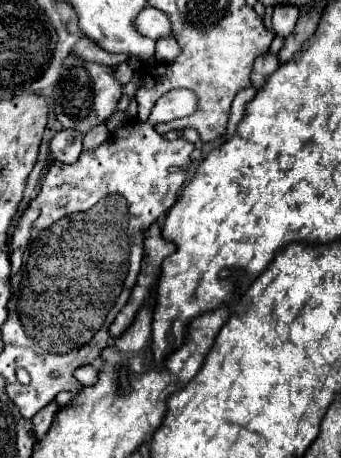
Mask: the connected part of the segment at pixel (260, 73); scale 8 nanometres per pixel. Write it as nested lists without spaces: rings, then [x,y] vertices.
[[[264,53],[258,55],[254,61],[254,69],[252,69],[252,83],[256,89],[260,89],[264,85],[264,81],[278,69],[278,55],[274,53]]]

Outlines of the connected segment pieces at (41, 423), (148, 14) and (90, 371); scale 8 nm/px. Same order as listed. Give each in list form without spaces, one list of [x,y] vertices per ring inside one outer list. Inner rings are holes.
[[[52,401],[52,403],[48,403],[34,419],[32,419],[32,423],[34,423],[34,433],[36,433],[36,437],[38,439],[42,439],[44,435],[46,435],[46,431],[50,429],[50,425],[52,425],[52,421],[54,421],[54,415],[58,413],[58,403],[56,401]]]
[[[146,5],[144,11],[134,19],[134,27],[136,27],[142,35],[152,37],[152,39],[172,35],[170,19],[168,19],[160,9],[154,9],[154,7],[150,7],[150,5]]]
[[[82,365],[82,367],[78,367],[78,371],[74,371],[74,377],[82,385],[94,385],[96,383],[96,377],[98,377],[98,371],[92,365]]]

